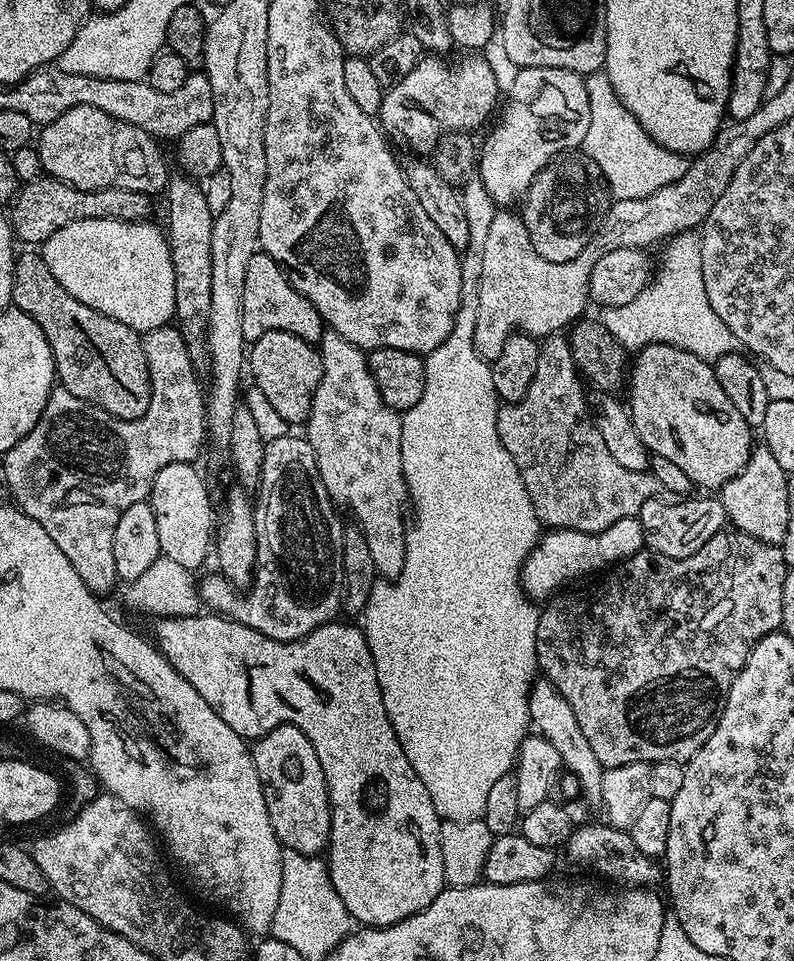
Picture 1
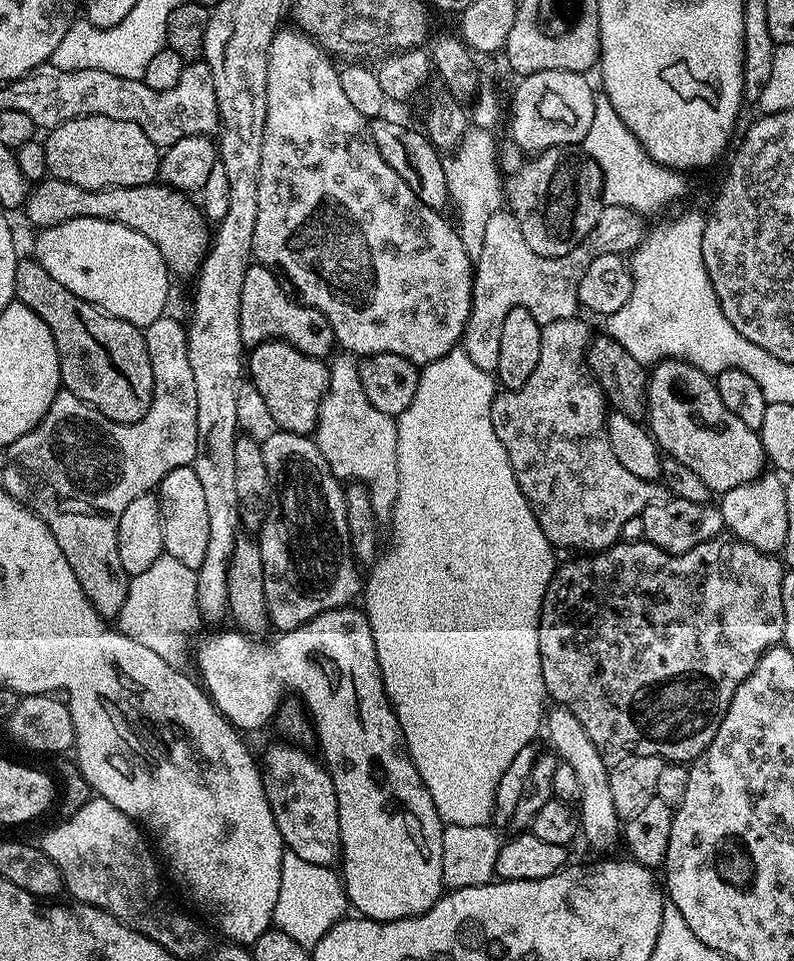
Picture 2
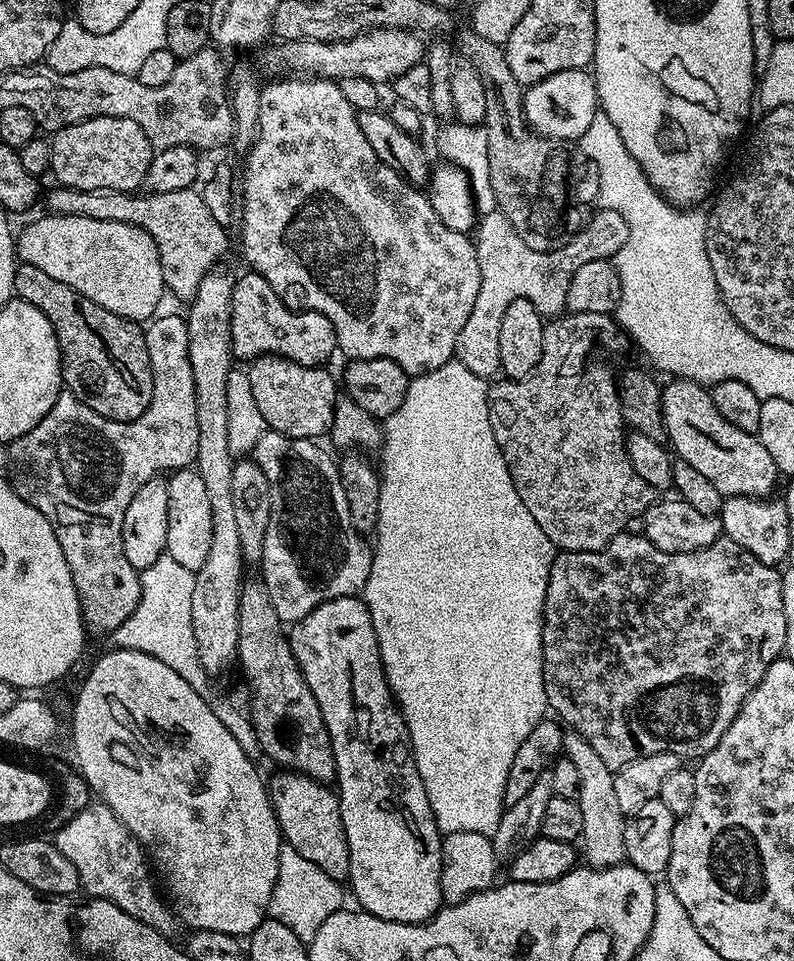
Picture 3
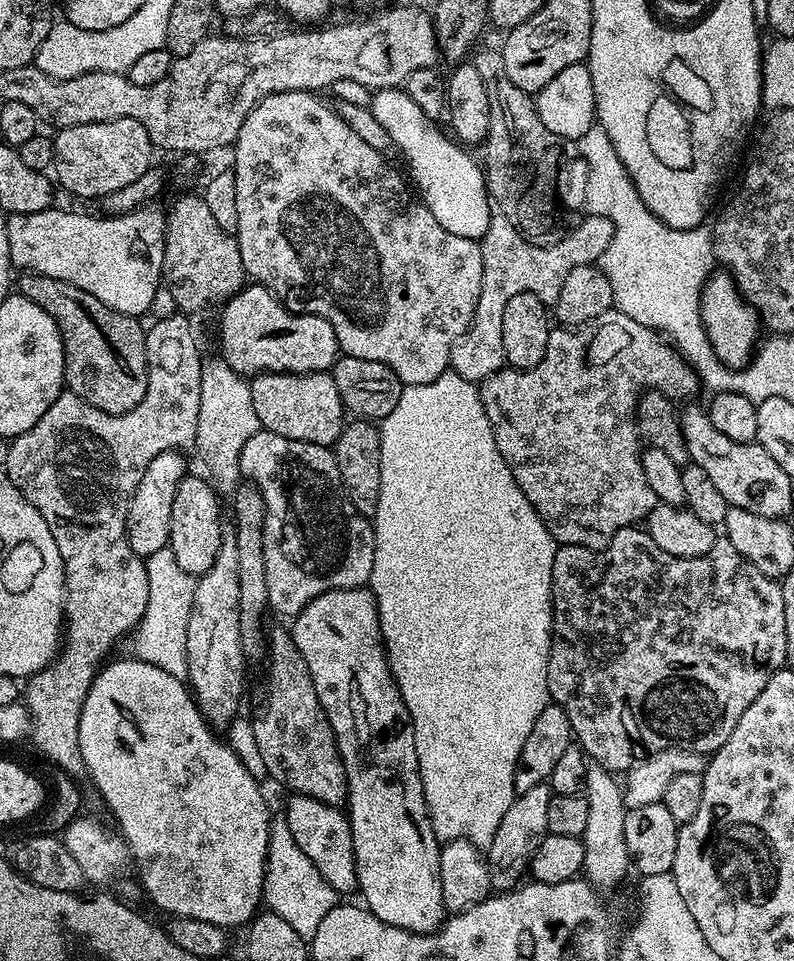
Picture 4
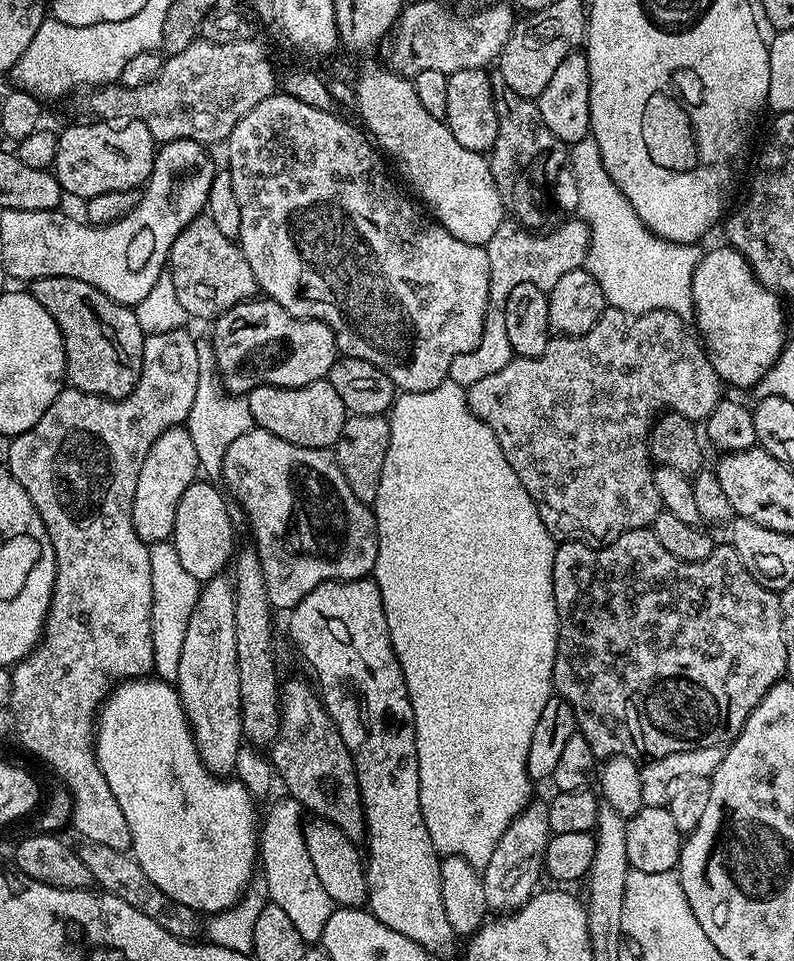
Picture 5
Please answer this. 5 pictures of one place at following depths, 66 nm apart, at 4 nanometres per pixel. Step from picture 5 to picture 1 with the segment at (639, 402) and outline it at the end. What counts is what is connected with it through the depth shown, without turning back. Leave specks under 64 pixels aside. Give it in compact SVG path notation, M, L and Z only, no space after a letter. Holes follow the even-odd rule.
M553 334L540 344L540 357L538 358L538 370L534 370L534 382L530 382L530 390L526 390L526 398L522 398L516 404L504 404L496 413L496 425L498 426L498 438L502 438L502 446L506 446L506 454L514 458L514 466L518 466L518 474L522 474L522 482L526 486L526 494L530 494L530 502L534 506L534 514L539 518L545 529L565 528L566 530L578 530L579 532L601 532L606 526L614 526L618 518L639 517L642 505L651 500L657 499L664 492L662 482L654 478L648 472L631 472L624 469L614 457L606 445L602 443L602 434L598 434L596 424L592 421L590 411L590 400L584 396L585 381L576 370L576 363L572 357L572 351L567 339L563 335Z

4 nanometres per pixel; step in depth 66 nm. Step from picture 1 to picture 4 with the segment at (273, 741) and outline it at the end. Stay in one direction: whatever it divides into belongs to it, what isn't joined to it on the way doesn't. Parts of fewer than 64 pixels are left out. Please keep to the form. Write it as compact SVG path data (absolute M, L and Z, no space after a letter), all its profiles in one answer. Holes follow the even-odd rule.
M293 795L288 804L286 819L294 834L294 842L302 846L302 854L318 866L318 874L330 882L330 886L338 894L357 891L356 859L352 845L352 823L340 808L330 806L326 802L318 802L318 798Z

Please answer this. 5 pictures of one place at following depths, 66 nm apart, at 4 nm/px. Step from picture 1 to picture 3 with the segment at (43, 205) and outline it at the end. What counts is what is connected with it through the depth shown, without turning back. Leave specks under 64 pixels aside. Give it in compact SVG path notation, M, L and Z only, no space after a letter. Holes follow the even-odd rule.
M63 186L53 187L48 196L47 211L53 216L81 216L106 222L133 224L146 230L154 238L164 268L164 287L183 302L196 297L200 283L207 272L228 252L228 231L211 216L203 195L195 187L170 190L170 194L129 194L106 190L78 190Z

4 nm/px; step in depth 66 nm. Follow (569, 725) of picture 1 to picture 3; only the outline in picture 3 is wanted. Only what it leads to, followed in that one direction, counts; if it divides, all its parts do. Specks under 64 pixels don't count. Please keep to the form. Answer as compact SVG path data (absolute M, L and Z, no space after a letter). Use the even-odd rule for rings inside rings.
M571 730L564 733L563 755L568 756L572 768L576 771L576 780L580 783L578 799L582 806L582 856L585 863L592 868L612 868L626 857L626 838L624 837L624 822L626 813L618 806L618 797L614 790L613 769L598 758L598 753L586 738L582 738Z

